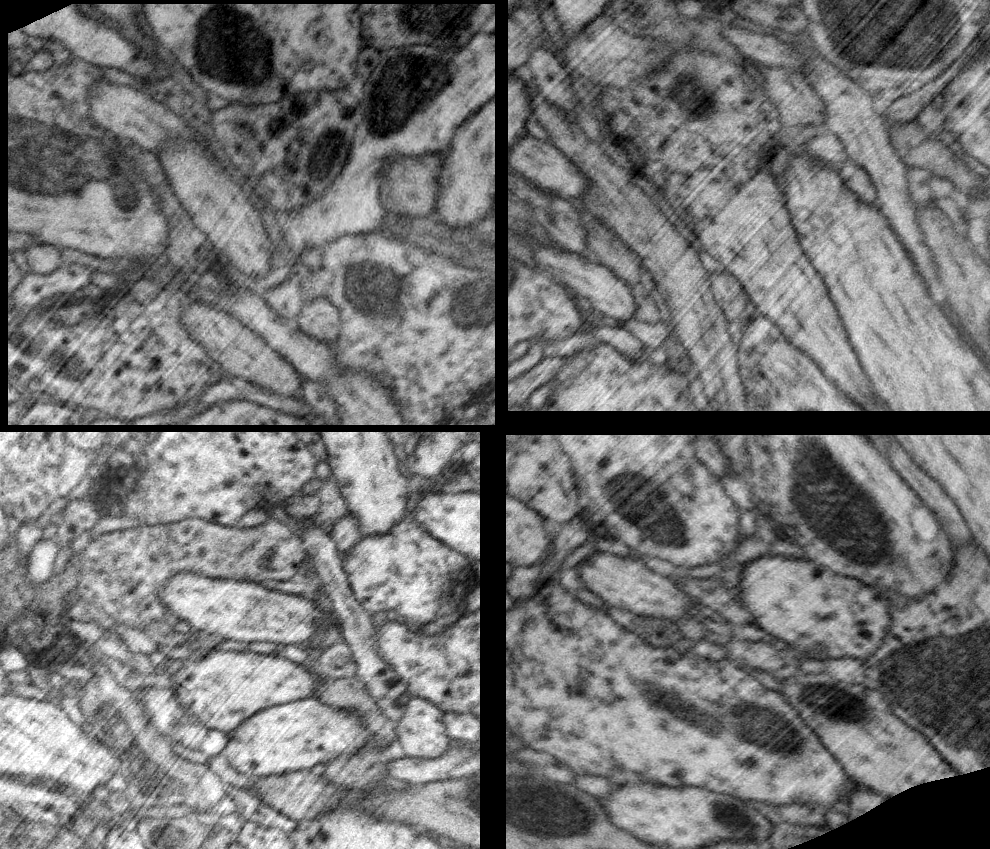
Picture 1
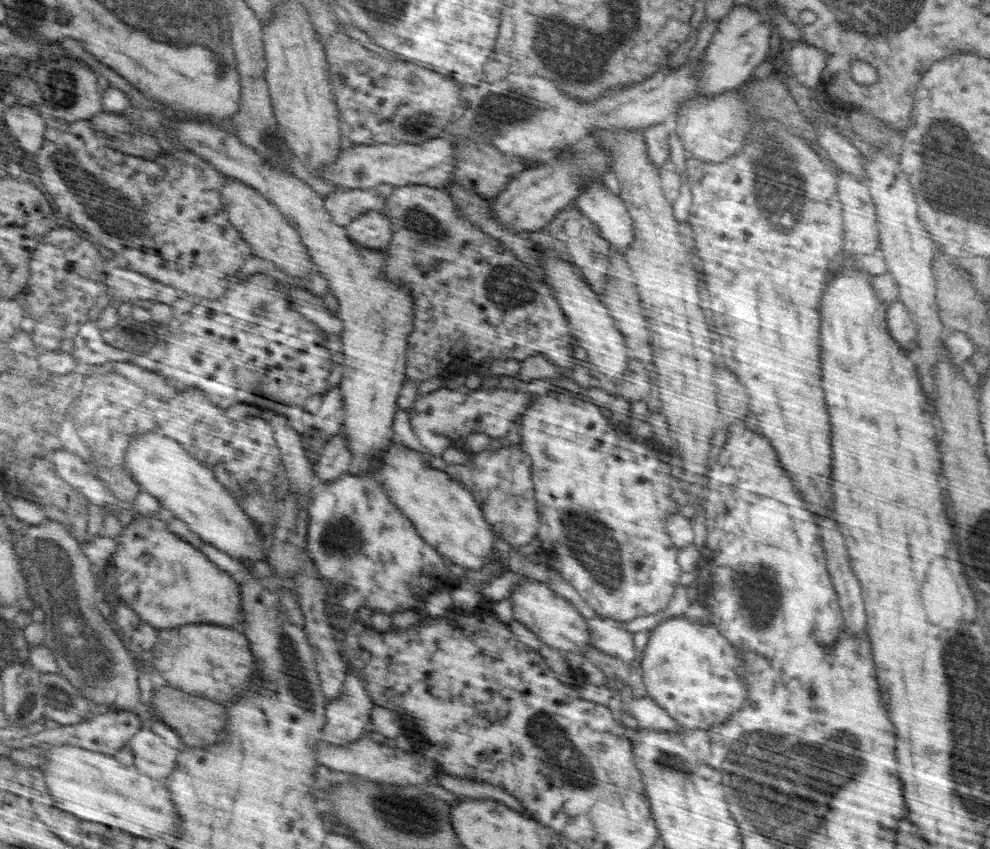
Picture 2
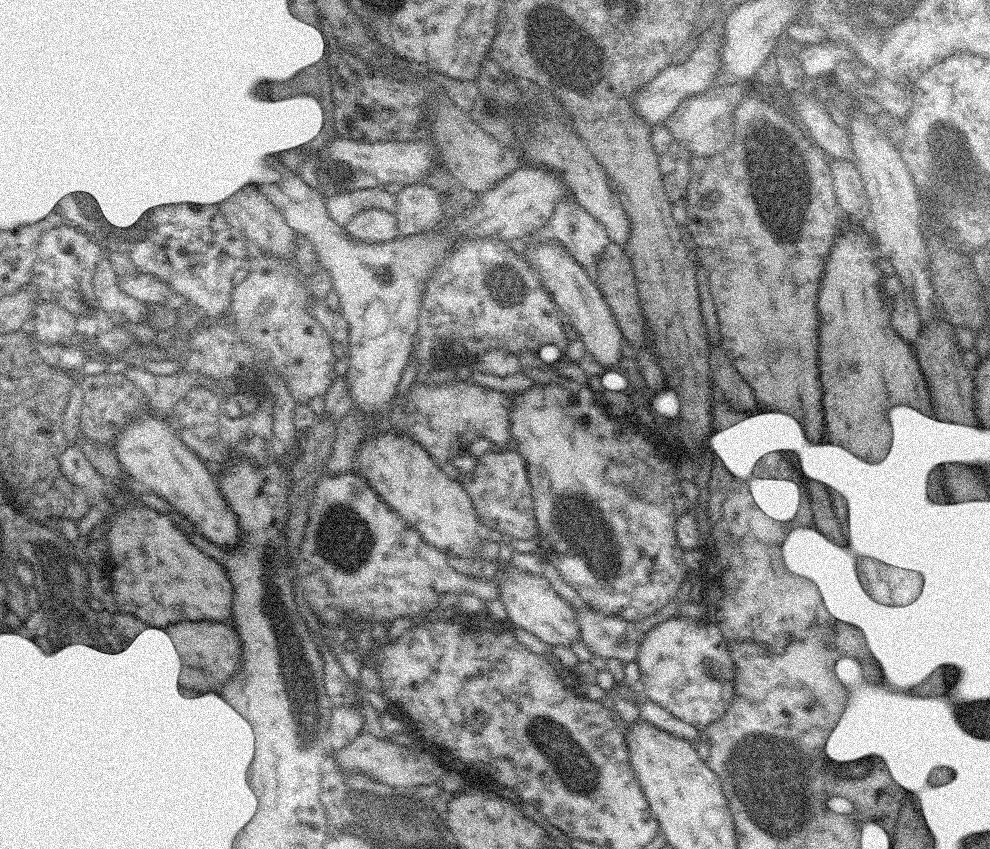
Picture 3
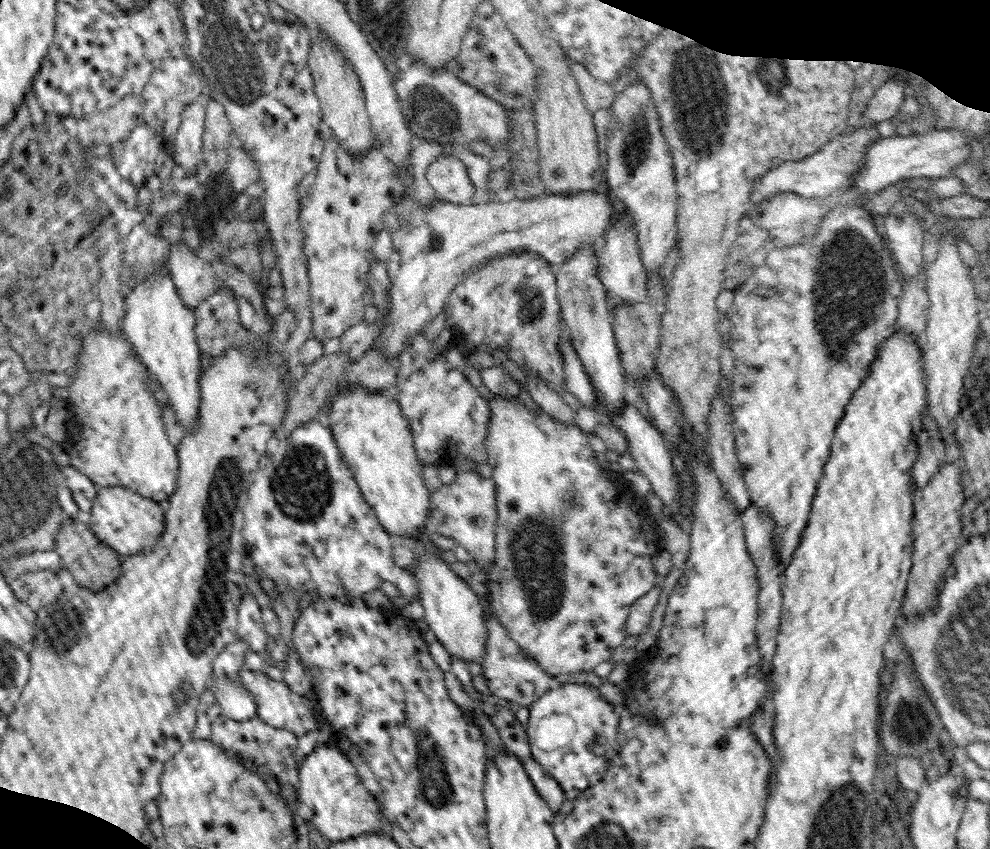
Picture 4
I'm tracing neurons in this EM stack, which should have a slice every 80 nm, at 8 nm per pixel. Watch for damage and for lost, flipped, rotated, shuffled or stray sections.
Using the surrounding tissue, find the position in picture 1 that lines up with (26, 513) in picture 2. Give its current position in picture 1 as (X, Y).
(69, 688)

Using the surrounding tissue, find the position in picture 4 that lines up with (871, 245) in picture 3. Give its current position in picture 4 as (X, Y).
(912, 389)

